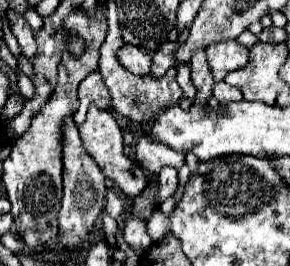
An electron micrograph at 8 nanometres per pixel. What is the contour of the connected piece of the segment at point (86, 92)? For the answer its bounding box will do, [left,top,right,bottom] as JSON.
[74,71,110,125]

